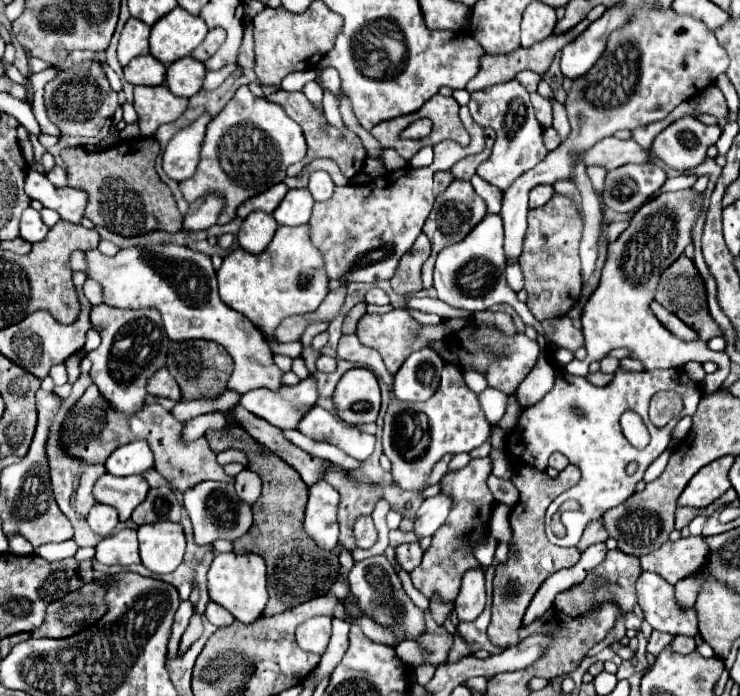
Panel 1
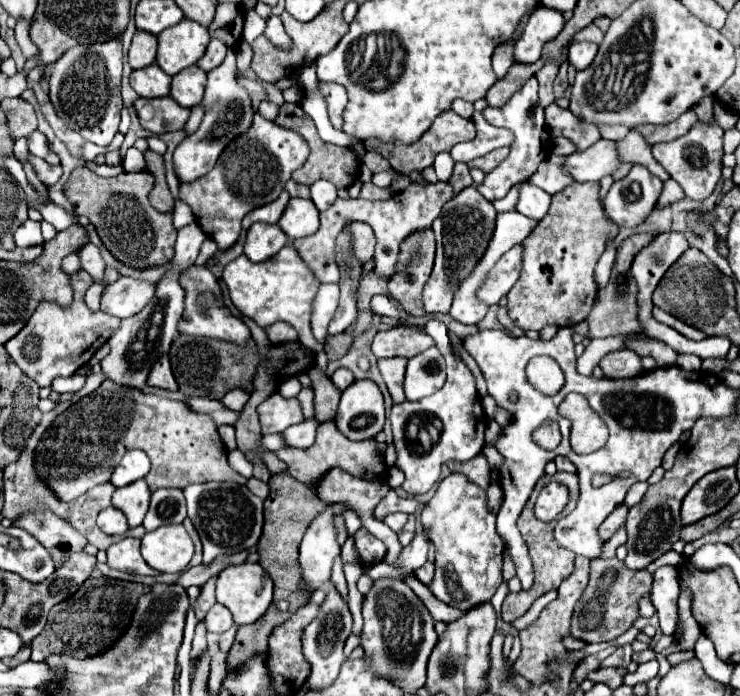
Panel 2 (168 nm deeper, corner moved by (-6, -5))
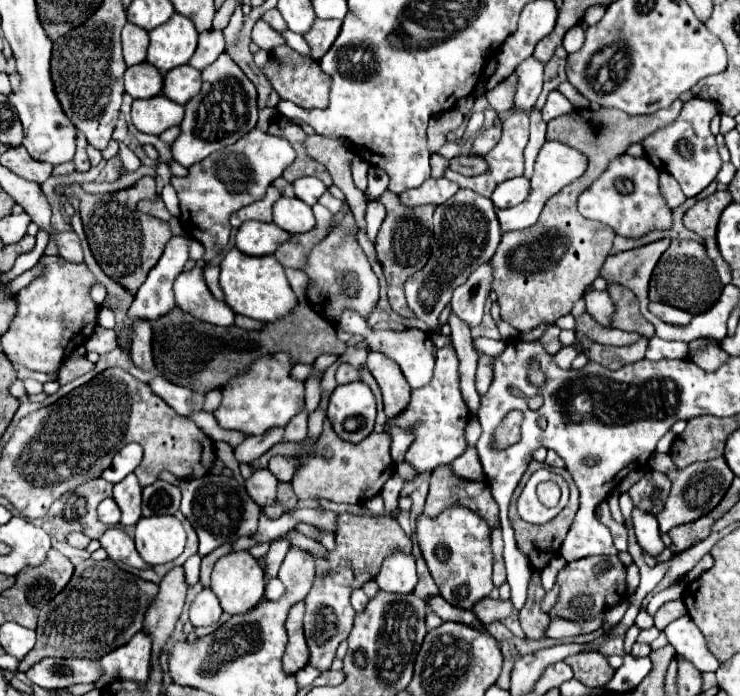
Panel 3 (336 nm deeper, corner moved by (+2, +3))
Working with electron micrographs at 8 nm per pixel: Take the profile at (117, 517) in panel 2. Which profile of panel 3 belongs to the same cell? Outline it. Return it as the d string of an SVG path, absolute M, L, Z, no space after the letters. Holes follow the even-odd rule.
M106 498L106 500L102 500L98 504L98 516L108 526L120 524L120 508L118 508L118 504L112 498Z

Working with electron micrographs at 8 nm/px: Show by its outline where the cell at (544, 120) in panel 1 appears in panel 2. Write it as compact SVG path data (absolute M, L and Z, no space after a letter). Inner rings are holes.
M550 104L546 108L546 130L552 138L566 136L578 146L578 150L584 150L600 140L600 132L594 124L580 120L568 108L560 108L558 104Z

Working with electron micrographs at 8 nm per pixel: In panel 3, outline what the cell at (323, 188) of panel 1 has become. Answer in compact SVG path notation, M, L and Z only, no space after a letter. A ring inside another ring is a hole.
M304 176L294 182L294 192L302 202L314 206L318 202L318 198L326 192L326 186L322 184L322 180L318 180L314 176Z

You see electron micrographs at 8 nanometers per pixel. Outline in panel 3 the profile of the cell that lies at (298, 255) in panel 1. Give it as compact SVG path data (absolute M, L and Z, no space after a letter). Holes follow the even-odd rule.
M232 248L220 262L220 286L224 290L226 304L236 314L244 314L254 320L280 320L298 306L296 294L288 284L284 266L276 260L274 254L252 258L248 254L242 254L238 248Z

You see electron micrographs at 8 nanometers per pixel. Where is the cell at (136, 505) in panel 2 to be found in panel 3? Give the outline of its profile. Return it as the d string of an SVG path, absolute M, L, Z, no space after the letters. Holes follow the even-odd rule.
M126 476L120 484L114 486L114 502L122 510L122 526L136 524L140 520L140 500L142 500L142 486L138 484L138 478Z

